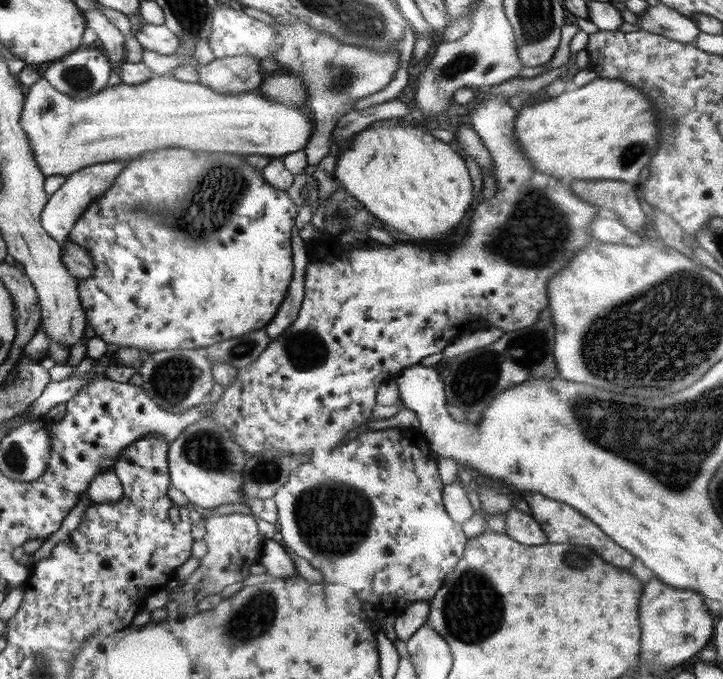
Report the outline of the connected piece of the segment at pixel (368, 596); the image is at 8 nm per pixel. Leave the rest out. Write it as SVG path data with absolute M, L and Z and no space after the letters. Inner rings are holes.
M416 427L368 430L366 433L360 433L348 444L342 444L330 450L319 450L316 456L305 459L298 470L288 477L286 484L283 484L273 496L278 510L277 531L283 536L283 544L286 549L294 551L300 558L309 560L314 568L323 573L326 582L350 587L362 602L370 602L376 606L377 610L400 614L410 603L430 602L443 586L445 576L454 570L462 558L467 543L462 526L454 522L444 508L443 486L445 484L439 475L437 459L438 456L430 450L430 446Z

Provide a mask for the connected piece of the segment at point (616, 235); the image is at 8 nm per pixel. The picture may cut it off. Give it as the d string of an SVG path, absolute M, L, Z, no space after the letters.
M603 212L597 213L597 217L590 223L589 233L593 236L593 240L610 244L640 246L646 241L618 218Z

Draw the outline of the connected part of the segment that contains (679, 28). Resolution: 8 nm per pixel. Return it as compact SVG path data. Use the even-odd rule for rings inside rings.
M659 3L648 5L646 10L637 16L637 25L642 31L666 37L678 43L696 43L700 30L698 25L682 13Z

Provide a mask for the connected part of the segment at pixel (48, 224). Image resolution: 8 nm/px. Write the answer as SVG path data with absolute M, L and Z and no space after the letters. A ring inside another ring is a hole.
M122 161L96 163L85 166L66 177L64 184L53 195L49 195L48 202L41 212L41 225L50 238L61 246L68 241L69 232L73 229L76 220L83 215L88 206L91 206L101 194L104 194L115 183L116 177L120 175L125 166L126 162Z

